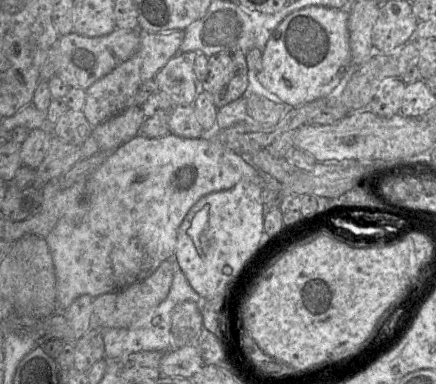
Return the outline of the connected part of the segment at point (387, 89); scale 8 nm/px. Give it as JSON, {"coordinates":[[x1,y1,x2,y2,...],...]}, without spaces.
{"coordinates":[[398,77,384,80,368,109,381,117,391,117,400,113,406,84]]}

